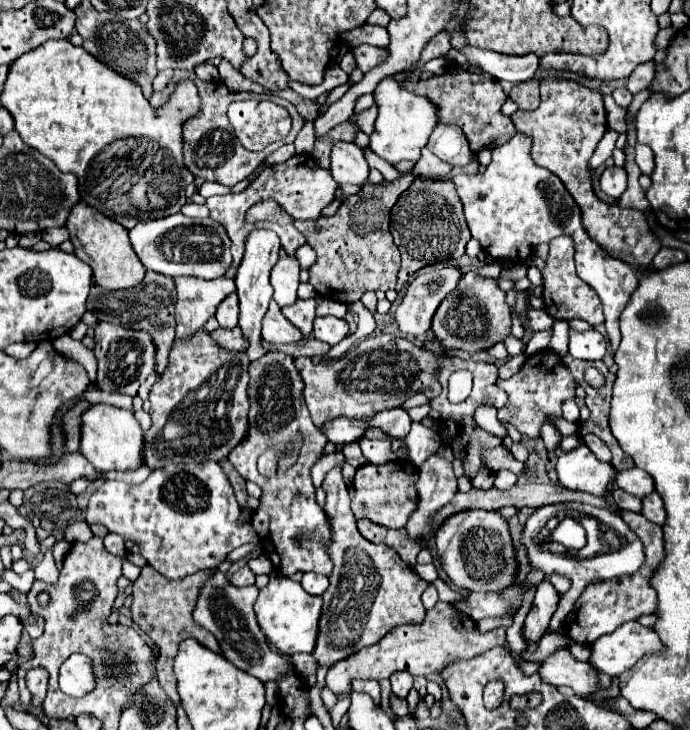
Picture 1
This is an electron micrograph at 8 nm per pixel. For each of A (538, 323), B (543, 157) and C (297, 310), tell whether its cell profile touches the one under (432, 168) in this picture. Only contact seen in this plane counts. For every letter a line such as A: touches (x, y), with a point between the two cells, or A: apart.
A: apart
B: apart
C: apart

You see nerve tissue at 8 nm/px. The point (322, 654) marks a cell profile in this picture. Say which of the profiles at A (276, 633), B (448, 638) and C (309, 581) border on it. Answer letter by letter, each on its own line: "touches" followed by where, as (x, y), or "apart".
A: touches (318, 623)
B: touches (379, 640)
C: touches (327, 586)

